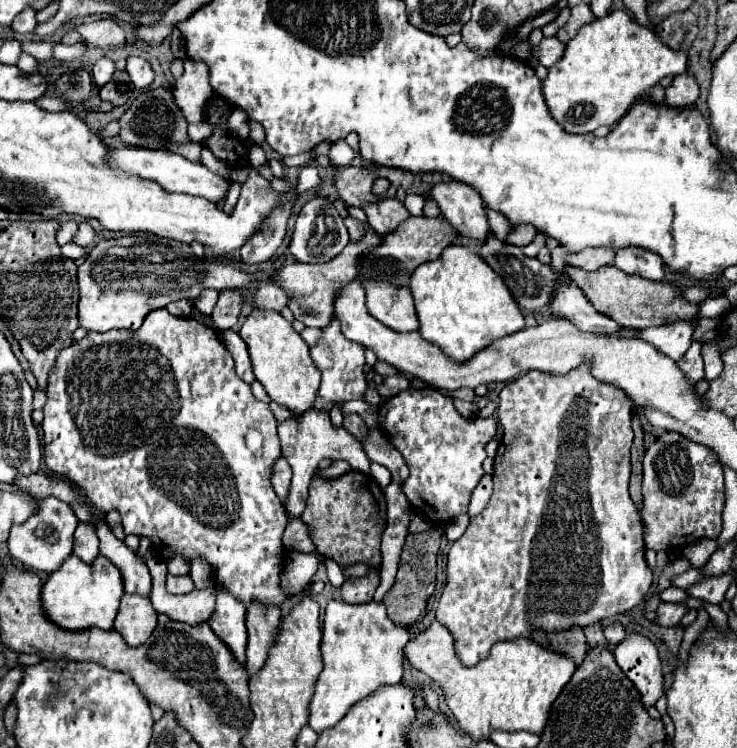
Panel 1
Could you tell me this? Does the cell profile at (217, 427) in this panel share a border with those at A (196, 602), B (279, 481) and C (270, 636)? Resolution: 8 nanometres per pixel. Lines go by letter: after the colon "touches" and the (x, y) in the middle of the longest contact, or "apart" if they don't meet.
A: touches (157, 556)
B: touches (271, 481)
C: touches (262, 605)

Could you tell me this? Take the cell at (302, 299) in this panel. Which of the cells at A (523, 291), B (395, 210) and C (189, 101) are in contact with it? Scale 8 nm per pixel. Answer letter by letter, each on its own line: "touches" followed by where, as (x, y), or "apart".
A: apart
B: touches (368, 223)
C: apart

